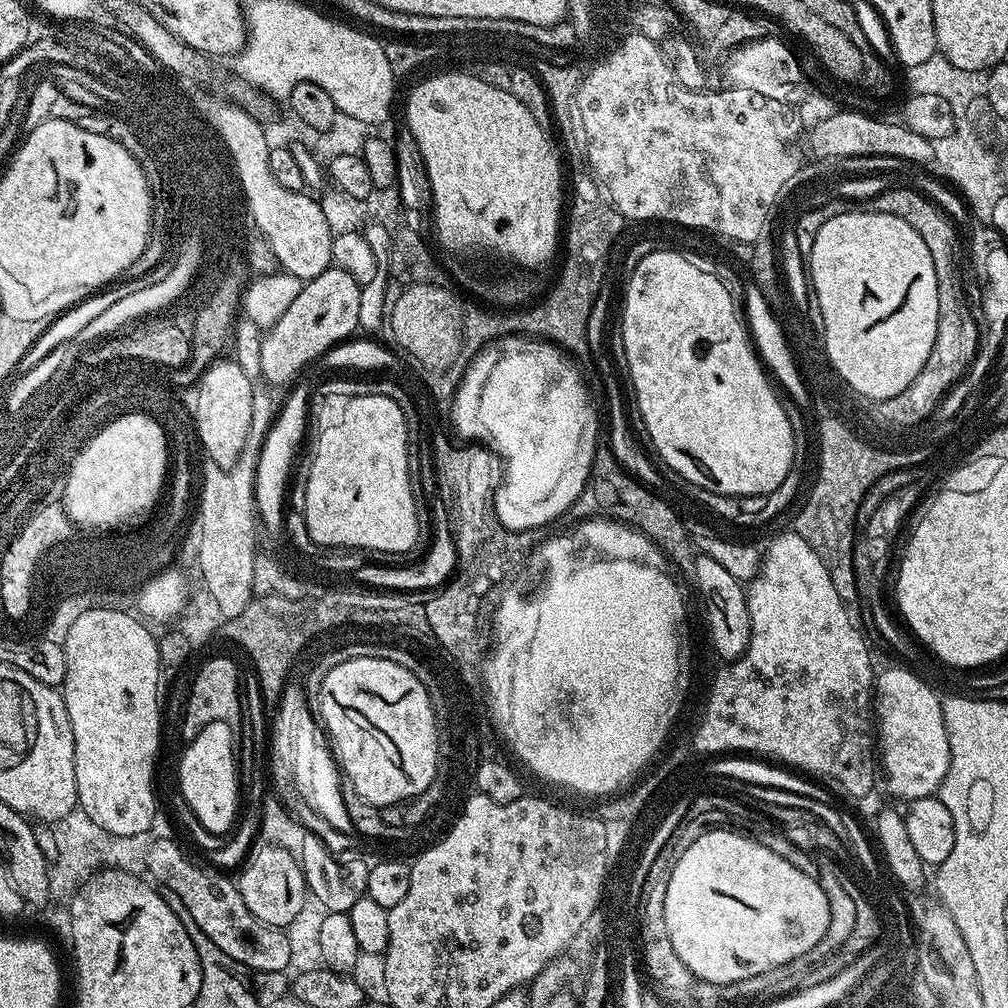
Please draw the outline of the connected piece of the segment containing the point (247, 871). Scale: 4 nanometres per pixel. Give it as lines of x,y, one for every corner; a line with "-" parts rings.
271,842
263,843
257,843
243,861
236,888
242,894
242,902
246,902
246,910
250,910
256,920
272,928
287,929
288,924
297,916
298,910
302,910
309,895
304,871
300,868
299,859
289,849

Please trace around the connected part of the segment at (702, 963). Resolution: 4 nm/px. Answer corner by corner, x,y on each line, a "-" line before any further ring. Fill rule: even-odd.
728,826
709,828
696,842
691,843
690,848
678,858
666,889
666,930
670,934
674,954
678,954
689,970
698,979
704,979
706,983
732,983
735,980
754,978
754,974
762,974
766,970
774,970
774,966
782,966
806,954
806,950
814,950
814,946
822,942
822,934
826,934
826,926
830,926
828,899
815,878
798,870
798,866
786,862
786,858
774,854
774,850
759,844
751,835
743,836
740,832
731,832
729,828

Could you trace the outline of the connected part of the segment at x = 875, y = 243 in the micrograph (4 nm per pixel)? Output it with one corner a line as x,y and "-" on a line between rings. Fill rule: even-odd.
849,210
830,218
822,230
812,241
812,250
806,257
806,268
810,273
810,288
814,293
814,304
820,308
822,322
824,323
826,354
829,362
845,384
864,394
866,398
884,400
894,398
902,394
914,378
918,378
918,370
926,366
926,358
930,358
930,350
934,346
934,338
938,334
939,308
942,305
942,293
939,290
938,275
935,274
933,259
930,256
926,244
922,242
922,234
910,226
910,222
904,222
894,214
882,214
881,212
862,212

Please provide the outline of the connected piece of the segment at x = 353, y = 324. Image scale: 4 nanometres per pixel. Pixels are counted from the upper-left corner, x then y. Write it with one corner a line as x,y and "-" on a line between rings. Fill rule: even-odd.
330,266
322,274
303,285
298,298
286,309
286,314
275,322
274,326
263,333
261,342
261,374
265,381
272,384
284,384
291,376
296,376
300,371
309,367
304,358
300,358
300,344
316,344
316,332
336,332
336,330
351,330
355,333
360,328
358,322
358,298
362,285
346,270

